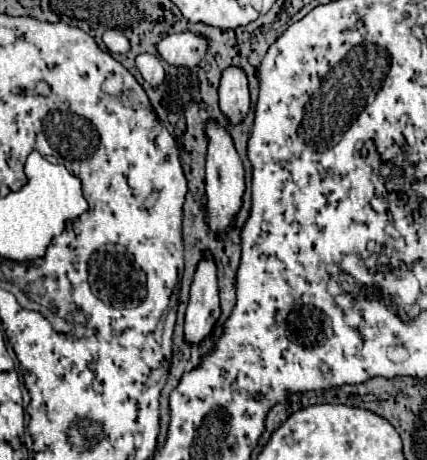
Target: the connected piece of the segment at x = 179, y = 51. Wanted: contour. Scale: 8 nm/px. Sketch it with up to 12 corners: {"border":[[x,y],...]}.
{"border":[[185,32],[165,36],[155,48],[165,62],[191,68],[209,40]]}

